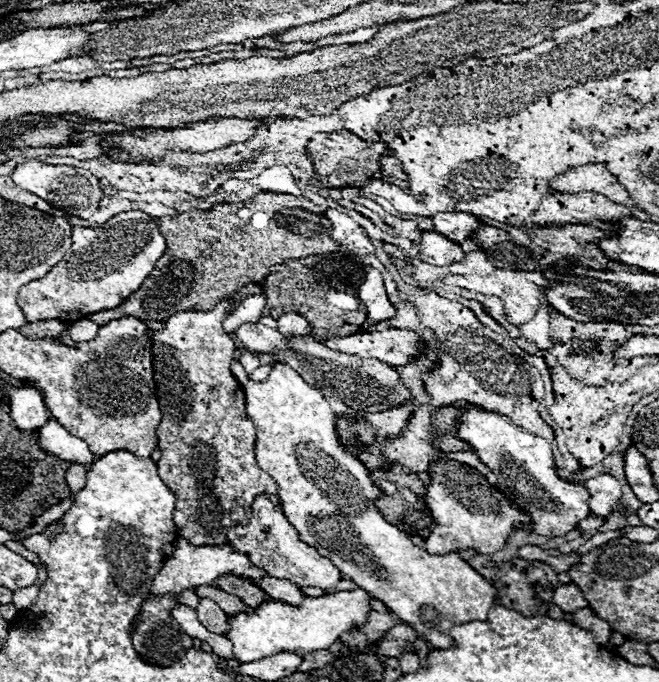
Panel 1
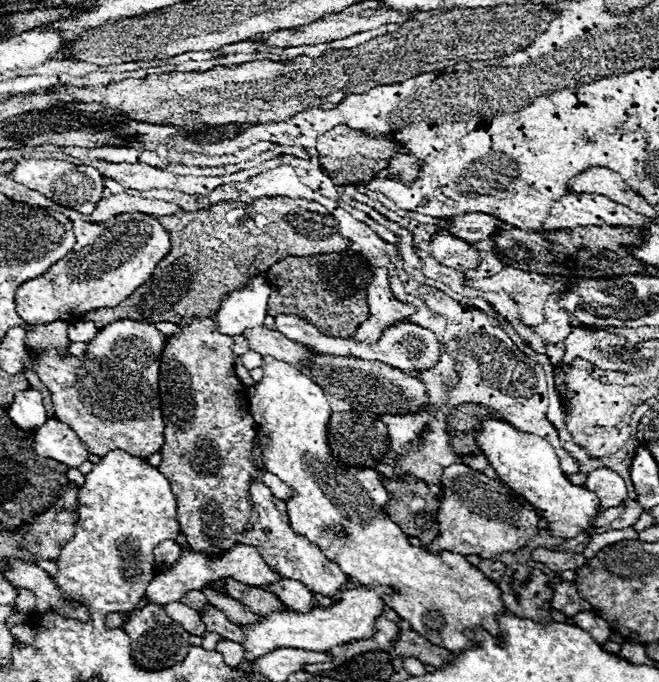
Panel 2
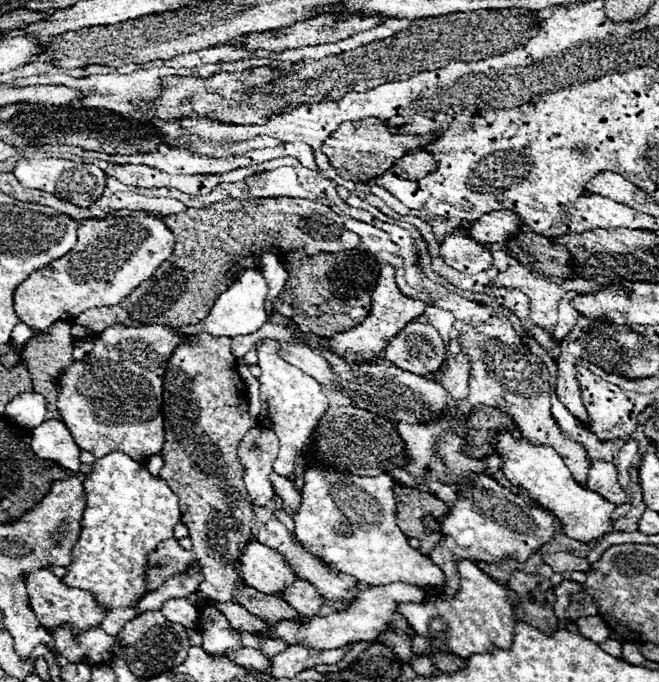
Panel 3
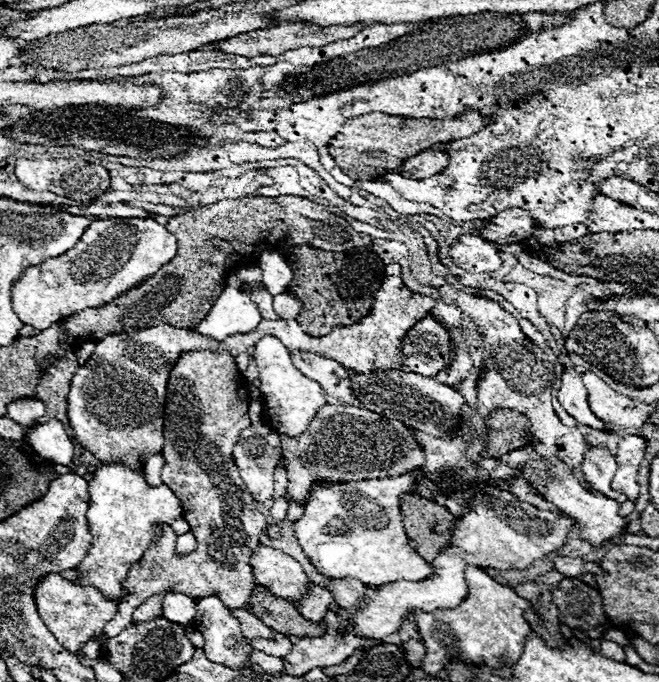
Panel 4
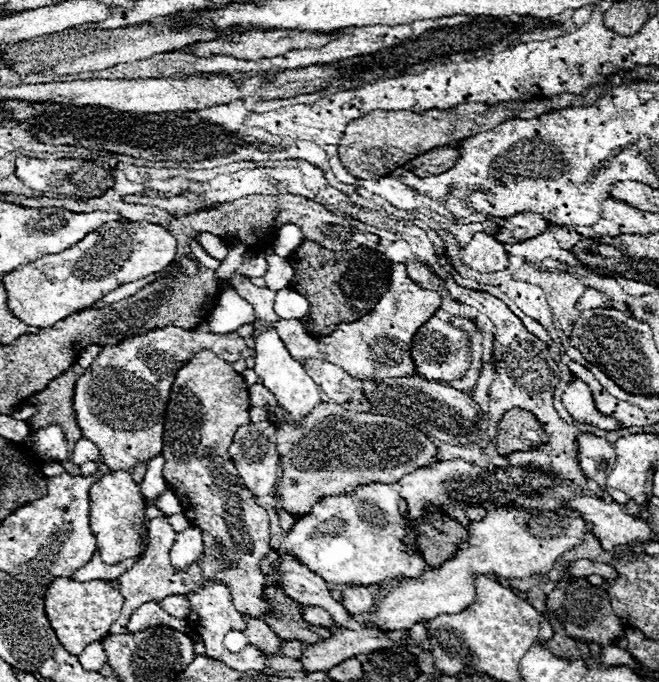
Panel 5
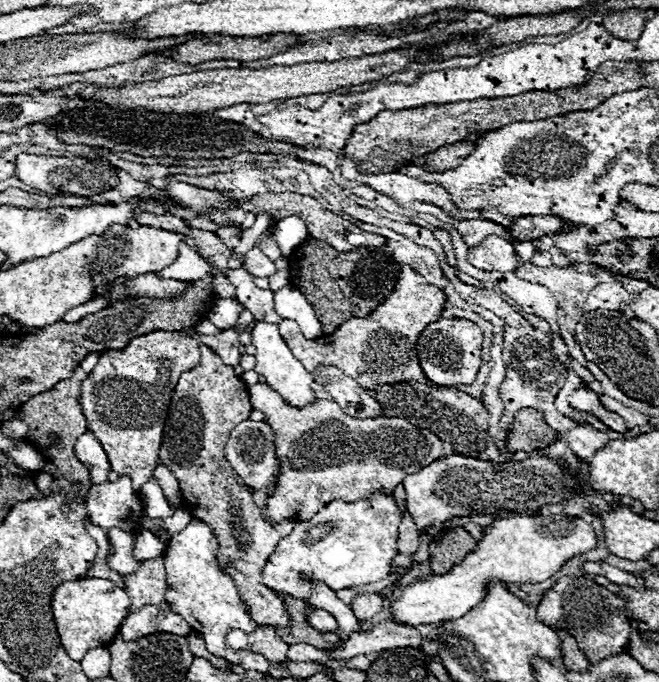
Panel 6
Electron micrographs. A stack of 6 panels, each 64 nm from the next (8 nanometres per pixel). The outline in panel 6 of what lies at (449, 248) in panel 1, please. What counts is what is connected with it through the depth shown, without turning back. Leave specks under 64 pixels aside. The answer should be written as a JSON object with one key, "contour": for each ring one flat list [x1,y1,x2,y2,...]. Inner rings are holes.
{"contour":[[486,236,468,250,468,262,486,272,510,272,516,268,516,254,508,240]]}

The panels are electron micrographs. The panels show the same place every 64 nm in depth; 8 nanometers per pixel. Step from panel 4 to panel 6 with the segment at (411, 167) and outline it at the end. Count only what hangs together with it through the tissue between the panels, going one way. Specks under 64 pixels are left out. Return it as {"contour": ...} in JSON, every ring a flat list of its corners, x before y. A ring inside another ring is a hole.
{"contour":[[456,142,450,146,442,146,434,152,424,154,424,168,430,172,448,170,454,166,460,166,460,162,472,152,474,142]]}

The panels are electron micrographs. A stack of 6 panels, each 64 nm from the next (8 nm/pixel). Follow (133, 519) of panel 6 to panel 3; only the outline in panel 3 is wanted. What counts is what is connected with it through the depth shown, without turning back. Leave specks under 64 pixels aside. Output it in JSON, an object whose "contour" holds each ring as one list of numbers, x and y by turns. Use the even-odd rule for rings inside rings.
{"contour":[[110,452,92,464,92,472,83,483,86,508,82,518,82,532,72,548,72,562,66,566,66,574,60,578,70,588,86,590,94,596,98,606,108,610,126,608,140,600,146,590,148,556,162,540,174,536,174,526,180,522,178,496,168,488,166,480,148,472,142,462,132,460,124,452]]}

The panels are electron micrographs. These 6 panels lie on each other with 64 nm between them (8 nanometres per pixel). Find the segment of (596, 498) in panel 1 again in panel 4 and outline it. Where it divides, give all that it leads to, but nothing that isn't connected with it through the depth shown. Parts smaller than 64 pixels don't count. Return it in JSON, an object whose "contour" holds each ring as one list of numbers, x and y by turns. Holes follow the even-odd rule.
{"contour":[[586,448,584,454,584,464,582,464,582,472,586,482,600,494,608,496,610,500,616,500,618,504,622,504,626,500,626,496,618,490,612,488,612,478,616,474,616,460,608,454,608,450,602,448]]}

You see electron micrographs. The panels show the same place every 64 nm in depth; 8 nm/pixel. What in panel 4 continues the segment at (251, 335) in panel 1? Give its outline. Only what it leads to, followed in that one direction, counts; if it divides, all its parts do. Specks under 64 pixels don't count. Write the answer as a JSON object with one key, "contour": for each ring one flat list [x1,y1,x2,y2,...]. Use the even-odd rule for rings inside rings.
{"contour":[[290,352,290,358,292,364,296,364,296,368,300,368,300,372,304,372,308,378,316,380,328,396,340,398,348,406,358,404,350,388,348,372,338,362,322,358,312,352]]}

